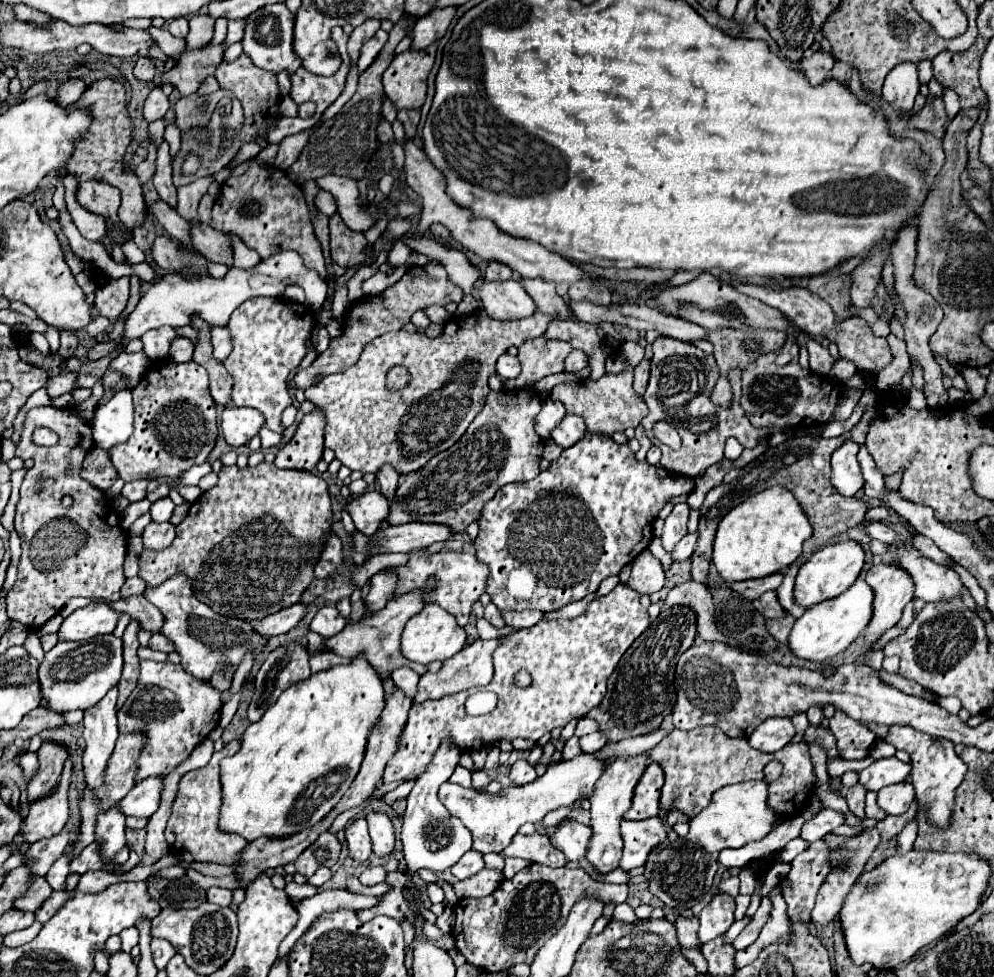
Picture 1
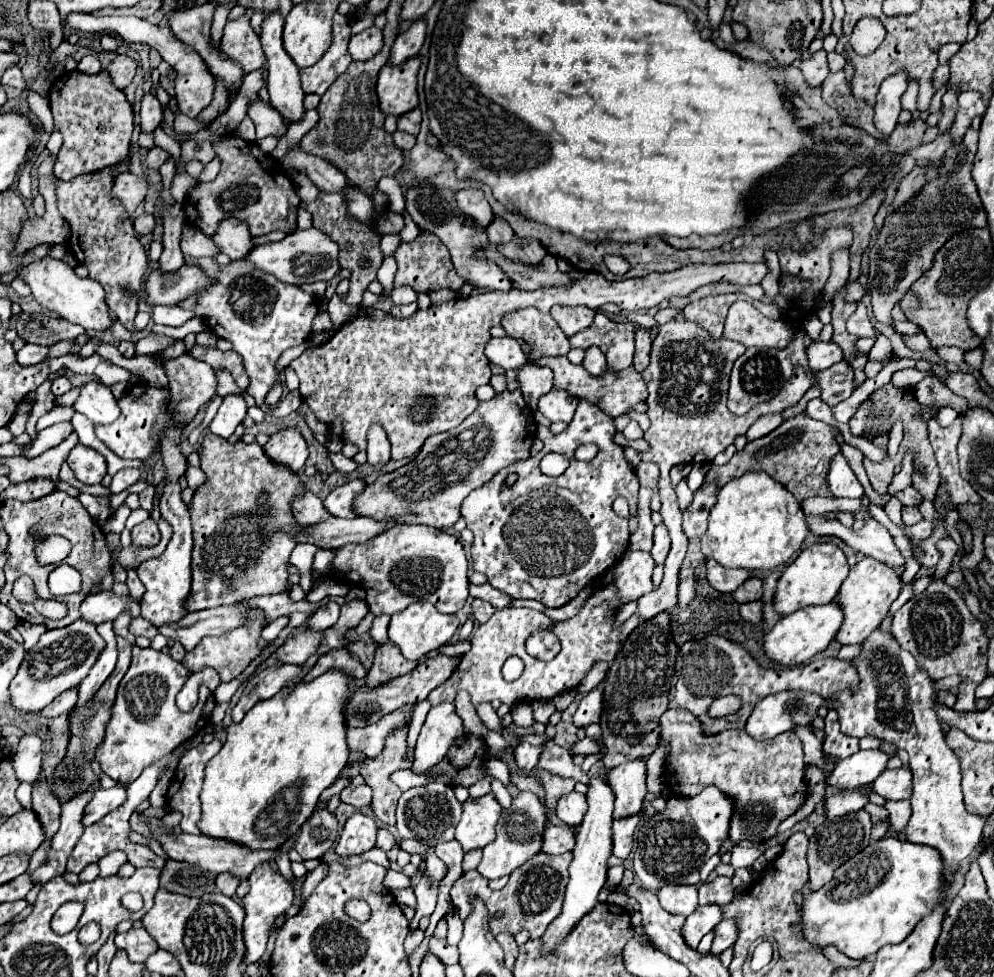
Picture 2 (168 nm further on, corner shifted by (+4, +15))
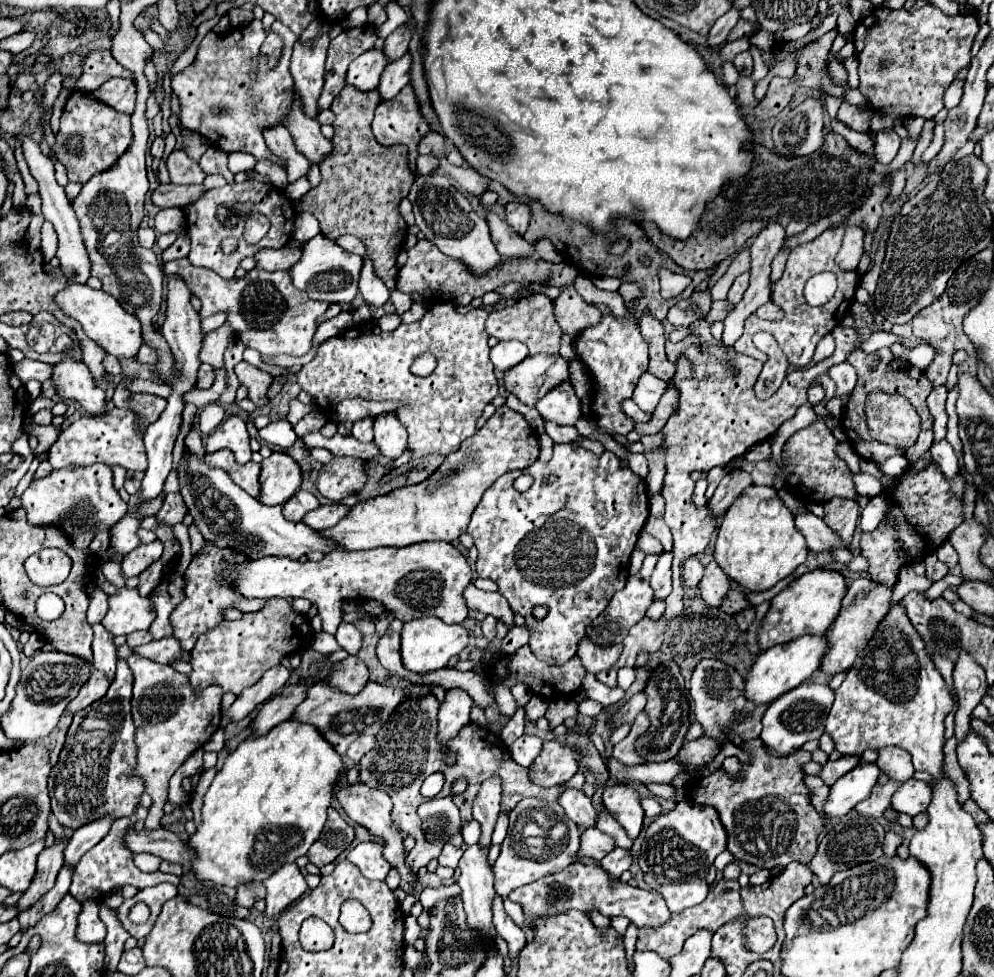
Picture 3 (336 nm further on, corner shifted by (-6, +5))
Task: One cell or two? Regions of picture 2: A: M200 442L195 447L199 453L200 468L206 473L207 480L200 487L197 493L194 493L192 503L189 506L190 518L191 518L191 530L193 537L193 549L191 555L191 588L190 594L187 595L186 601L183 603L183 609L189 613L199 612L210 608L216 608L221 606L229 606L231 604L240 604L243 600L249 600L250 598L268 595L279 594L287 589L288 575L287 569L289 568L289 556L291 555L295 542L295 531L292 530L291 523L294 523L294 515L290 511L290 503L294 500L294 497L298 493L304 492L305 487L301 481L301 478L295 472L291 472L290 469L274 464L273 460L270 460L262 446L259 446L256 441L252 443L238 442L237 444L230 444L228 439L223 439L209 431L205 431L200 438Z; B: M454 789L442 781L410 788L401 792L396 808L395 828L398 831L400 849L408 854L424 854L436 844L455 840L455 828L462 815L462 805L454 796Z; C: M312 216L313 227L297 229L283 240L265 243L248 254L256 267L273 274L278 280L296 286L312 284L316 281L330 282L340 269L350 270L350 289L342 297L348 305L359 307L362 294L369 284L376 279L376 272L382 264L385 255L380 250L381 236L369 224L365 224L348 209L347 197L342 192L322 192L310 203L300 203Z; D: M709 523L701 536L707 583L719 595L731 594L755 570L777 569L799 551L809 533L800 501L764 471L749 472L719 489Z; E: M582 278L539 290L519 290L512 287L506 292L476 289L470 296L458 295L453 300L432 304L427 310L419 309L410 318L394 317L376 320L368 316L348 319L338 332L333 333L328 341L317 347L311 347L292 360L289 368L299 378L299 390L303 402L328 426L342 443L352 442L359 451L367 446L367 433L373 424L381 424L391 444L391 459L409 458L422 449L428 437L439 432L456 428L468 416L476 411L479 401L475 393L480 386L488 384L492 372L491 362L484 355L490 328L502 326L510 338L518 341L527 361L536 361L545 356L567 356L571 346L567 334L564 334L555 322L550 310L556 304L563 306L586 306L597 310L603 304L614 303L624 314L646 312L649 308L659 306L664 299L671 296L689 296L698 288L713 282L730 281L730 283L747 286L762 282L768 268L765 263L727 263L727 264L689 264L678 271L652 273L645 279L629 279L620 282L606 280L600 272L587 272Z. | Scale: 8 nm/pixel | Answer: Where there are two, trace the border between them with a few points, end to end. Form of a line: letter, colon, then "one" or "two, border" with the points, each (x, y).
A: one
B: two, border (402, 839), (417, 839), (430, 849)
C: two, border (312, 227), (323, 231), (338, 246), (337, 259), (341, 268)
D: two, border (705, 559), (707, 557), (715, 559), (725, 568), (742, 568), (751, 571)
E: two, border (548, 313), (541, 311), (534, 305), (521, 307), (508, 311), (501, 318), (499, 324)

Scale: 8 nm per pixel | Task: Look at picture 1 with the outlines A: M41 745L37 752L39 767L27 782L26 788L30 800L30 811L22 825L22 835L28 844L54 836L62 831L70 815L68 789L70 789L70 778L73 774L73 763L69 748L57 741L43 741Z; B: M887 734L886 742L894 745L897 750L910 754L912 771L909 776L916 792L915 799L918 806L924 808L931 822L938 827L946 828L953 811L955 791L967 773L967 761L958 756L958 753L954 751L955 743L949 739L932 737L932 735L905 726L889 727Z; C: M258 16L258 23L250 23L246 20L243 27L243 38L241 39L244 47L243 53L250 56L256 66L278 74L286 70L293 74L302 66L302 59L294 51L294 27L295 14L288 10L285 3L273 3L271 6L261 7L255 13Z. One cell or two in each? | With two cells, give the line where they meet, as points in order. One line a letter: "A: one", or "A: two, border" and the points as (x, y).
A: two, border (69, 754), (63, 761), (58, 780), (45, 794), (30, 800)
B: one
C: one

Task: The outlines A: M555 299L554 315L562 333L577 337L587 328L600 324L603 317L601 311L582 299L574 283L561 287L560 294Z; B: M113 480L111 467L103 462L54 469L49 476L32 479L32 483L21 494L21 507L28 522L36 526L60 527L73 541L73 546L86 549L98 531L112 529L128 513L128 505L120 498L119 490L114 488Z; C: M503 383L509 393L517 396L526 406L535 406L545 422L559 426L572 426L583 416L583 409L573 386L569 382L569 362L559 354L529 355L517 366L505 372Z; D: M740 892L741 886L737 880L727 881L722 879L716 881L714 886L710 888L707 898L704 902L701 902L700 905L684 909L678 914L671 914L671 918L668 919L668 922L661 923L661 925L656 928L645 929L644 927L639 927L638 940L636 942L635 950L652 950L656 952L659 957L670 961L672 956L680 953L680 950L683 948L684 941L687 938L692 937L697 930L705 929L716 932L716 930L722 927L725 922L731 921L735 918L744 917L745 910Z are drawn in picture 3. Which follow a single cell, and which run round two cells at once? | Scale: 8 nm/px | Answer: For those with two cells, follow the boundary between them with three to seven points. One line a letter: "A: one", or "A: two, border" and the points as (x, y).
A: one
B: one
C: two, border (568, 381), (560, 382), (550, 389), (535, 404), (535, 407)
D: one

